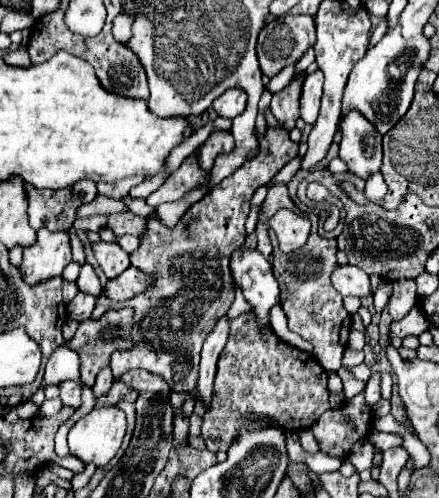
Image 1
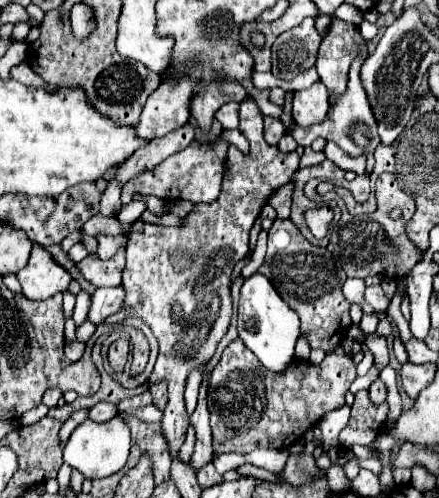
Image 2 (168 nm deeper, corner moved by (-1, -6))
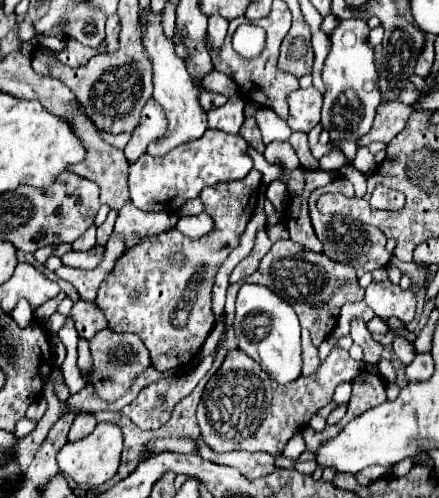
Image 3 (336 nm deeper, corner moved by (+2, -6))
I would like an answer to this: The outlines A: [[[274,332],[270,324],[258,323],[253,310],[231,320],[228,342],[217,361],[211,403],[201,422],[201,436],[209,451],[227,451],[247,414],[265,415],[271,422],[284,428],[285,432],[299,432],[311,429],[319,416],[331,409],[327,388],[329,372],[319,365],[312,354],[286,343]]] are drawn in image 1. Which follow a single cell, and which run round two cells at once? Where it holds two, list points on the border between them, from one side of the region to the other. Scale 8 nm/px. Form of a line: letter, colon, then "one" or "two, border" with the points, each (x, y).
A: one

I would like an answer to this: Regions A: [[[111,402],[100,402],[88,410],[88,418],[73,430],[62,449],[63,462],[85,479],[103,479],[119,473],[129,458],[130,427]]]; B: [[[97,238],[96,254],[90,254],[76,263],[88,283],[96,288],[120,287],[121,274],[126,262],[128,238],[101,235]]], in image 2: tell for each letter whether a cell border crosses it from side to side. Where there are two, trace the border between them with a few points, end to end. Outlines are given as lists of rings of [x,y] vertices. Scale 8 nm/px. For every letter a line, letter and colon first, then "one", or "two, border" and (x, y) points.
A: two, border (117, 414), (102, 422), (94, 422), (88, 418)
B: two, border (124, 247), (120, 247), (112, 256), (105, 259), (102, 259), (96, 253)

